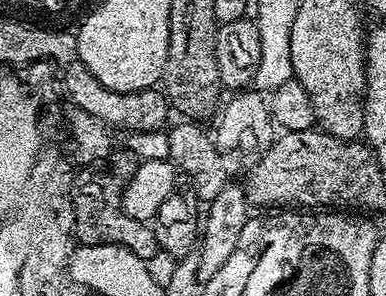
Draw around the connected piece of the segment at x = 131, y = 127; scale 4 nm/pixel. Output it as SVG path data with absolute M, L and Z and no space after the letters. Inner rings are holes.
M79 58L67 65L63 69L63 73L62 88L63 91L68 91L67 99L82 110L86 110L86 114L94 114L94 118L100 119L102 123L112 129L125 128L125 133L131 134L163 129L169 123L170 105L168 97L164 95L163 91L156 88L144 88L140 92L115 92L102 86L102 82L98 82L98 78L94 78L94 74L90 74L90 70L86 70L86 66Z

